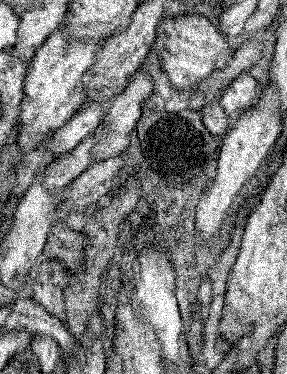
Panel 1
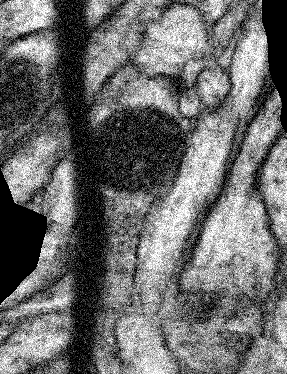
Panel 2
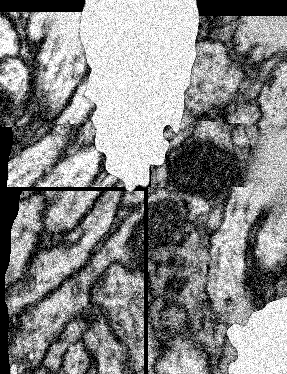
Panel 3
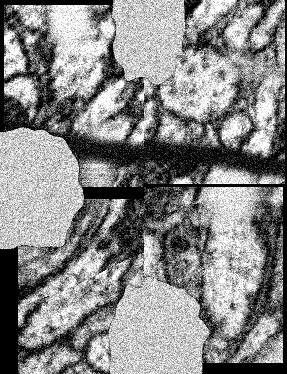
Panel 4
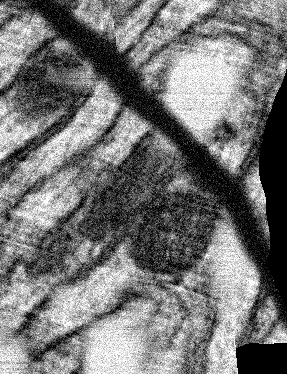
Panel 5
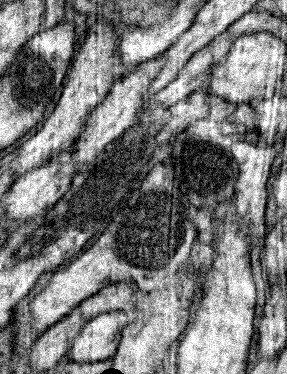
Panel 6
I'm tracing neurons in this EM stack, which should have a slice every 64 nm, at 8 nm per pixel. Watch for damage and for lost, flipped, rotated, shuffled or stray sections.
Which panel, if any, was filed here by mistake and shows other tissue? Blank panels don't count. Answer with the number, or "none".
none

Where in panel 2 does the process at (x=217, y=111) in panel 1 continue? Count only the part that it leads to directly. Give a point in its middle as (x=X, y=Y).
(x=191, y=105)

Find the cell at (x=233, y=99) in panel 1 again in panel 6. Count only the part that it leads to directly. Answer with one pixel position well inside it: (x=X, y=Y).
(x=276, y=119)

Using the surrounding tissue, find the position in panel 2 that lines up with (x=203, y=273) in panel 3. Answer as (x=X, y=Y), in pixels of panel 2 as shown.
(x=128, y=277)

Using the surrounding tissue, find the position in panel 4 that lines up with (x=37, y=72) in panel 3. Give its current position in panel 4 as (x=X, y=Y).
(x=42, y=93)

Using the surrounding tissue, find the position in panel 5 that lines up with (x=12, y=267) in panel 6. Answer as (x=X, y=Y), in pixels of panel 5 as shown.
(x=28, y=280)

